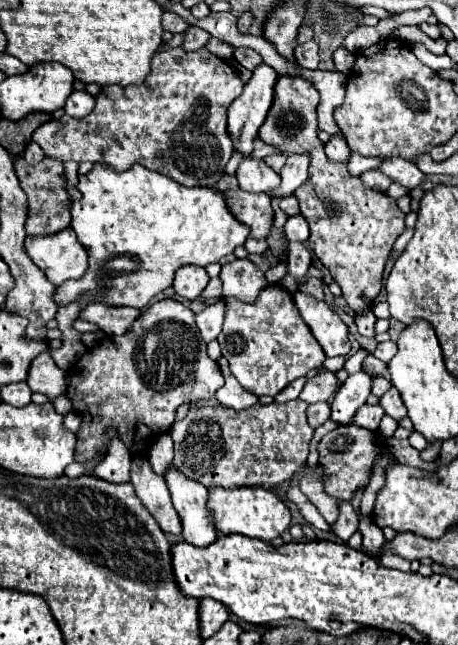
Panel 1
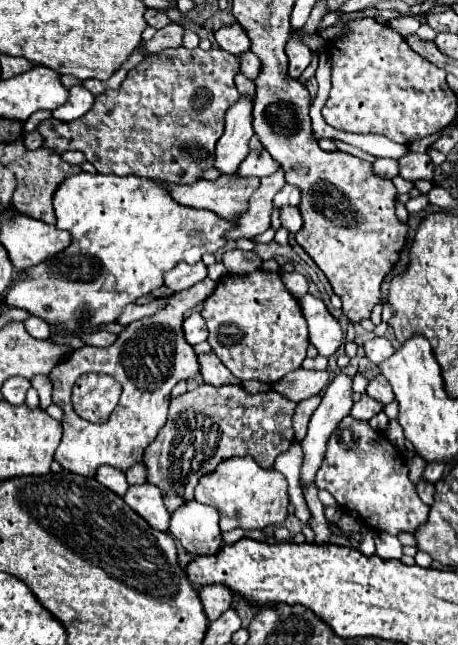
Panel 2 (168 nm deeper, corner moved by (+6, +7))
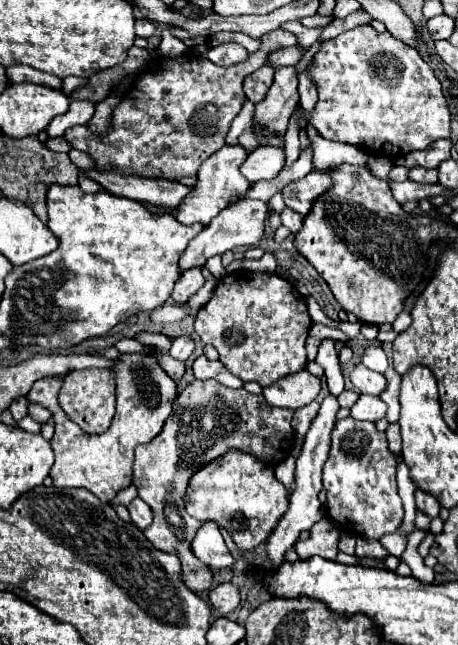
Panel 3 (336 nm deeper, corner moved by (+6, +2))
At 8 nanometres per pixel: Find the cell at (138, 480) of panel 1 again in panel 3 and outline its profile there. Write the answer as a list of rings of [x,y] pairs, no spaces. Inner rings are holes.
[[[139,497],[135,501],[131,501],[131,505],[127,507],[129,513],[131,513],[131,519],[133,523],[139,527],[139,529],[147,529],[153,521],[153,515],[151,515],[151,507],[145,505],[145,501],[141,501]]]

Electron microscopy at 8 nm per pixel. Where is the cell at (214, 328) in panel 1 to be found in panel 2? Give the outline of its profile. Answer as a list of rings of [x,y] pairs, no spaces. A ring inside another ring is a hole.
[[[193,312],[189,318],[185,318],[183,332],[187,336],[187,342],[193,344],[193,346],[199,344],[199,342],[205,342],[209,338],[209,332],[207,332],[207,326],[203,322],[201,312]]]

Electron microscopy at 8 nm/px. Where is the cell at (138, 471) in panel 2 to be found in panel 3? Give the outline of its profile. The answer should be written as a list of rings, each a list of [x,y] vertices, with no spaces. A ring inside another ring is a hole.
[[[131,485],[131,487],[123,489],[123,493],[119,493],[119,495],[111,501],[111,505],[125,505],[125,507],[127,507],[135,497],[137,497],[137,493],[135,493],[135,485]]]

